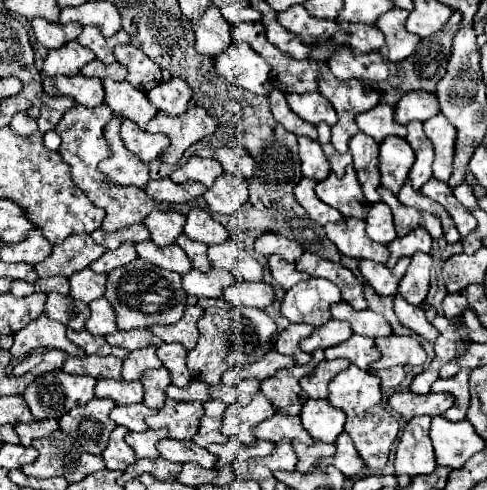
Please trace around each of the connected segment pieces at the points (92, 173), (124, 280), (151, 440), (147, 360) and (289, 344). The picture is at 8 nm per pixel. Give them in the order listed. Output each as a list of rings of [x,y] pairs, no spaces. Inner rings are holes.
[[[103,103],[99,107],[83,107],[83,105],[75,105],[71,111],[67,111],[67,115],[61,119],[59,127],[55,129],[59,133],[61,147],[59,147],[59,155],[63,159],[67,159],[69,167],[71,167],[71,177],[73,181],[81,187],[81,191],[101,209],[105,209],[105,219],[101,229],[103,231],[115,231],[115,229],[123,229],[135,223],[143,223],[147,219],[147,215],[153,209],[159,211],[167,211],[169,205],[167,203],[155,203],[151,197],[145,195],[143,189],[139,187],[121,187],[121,185],[113,185],[107,183],[103,173],[97,169],[97,163],[103,159],[111,157],[111,147],[103,137],[103,125],[113,117],[115,113]]]
[[[135,259],[127,267],[117,267],[109,273],[105,299],[115,307],[117,327],[123,331],[149,329],[153,325],[171,325],[181,319],[187,305],[187,293],[181,287],[181,275],[159,269],[145,259]]]
[[[157,429],[157,431],[143,431],[143,433],[129,433],[125,437],[125,441],[133,447],[133,451],[137,453],[139,459],[147,457],[147,459],[157,459],[159,457],[159,451],[157,451],[157,441],[159,439],[167,439],[167,431],[163,429]],[[157,455],[157,457],[155,457]]]
[[[145,347],[145,349],[131,351],[129,357],[123,361],[123,379],[137,381],[143,375],[143,371],[159,369],[163,363],[155,355],[155,351],[157,351],[157,347]]]
[[[289,325],[285,331],[281,331],[281,333],[277,335],[277,339],[275,339],[275,349],[277,349],[279,353],[283,353],[283,355],[295,357],[295,361],[297,361],[299,365],[305,365],[305,363],[311,361],[311,355],[305,353],[305,351],[301,351],[299,341],[301,341],[303,337],[311,335],[311,333],[313,333],[313,327],[311,327],[311,325]]]

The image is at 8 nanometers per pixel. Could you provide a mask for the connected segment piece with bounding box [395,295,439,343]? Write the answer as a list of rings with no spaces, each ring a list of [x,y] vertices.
[[[395,295],[395,313],[399,317],[399,321],[409,327],[411,331],[415,331],[417,335],[429,339],[431,343],[437,341],[439,337],[439,331],[427,321],[425,317],[425,311],[421,307],[415,307],[415,305],[409,305],[403,297]]]

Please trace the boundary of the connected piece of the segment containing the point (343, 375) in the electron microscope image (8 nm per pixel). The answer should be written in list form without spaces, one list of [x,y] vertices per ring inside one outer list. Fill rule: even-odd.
[[[349,365],[345,371],[335,375],[335,379],[331,381],[331,391],[329,391],[327,401],[347,415],[345,431],[351,435],[355,449],[359,451],[359,455],[363,457],[367,467],[383,469],[387,463],[391,445],[397,439],[399,425],[397,425],[395,417],[389,411],[385,411],[385,407],[383,407],[379,379],[375,375],[371,375],[369,371]]]

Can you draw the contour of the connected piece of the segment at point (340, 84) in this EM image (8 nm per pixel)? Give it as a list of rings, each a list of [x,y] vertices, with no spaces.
[[[323,65],[323,75],[319,81],[319,91],[331,101],[333,109],[339,115],[339,121],[333,127],[331,143],[339,153],[345,153],[349,149],[349,139],[359,133],[355,115],[375,107],[379,103],[379,93],[359,79],[337,79],[335,75],[331,75],[327,65]]]

